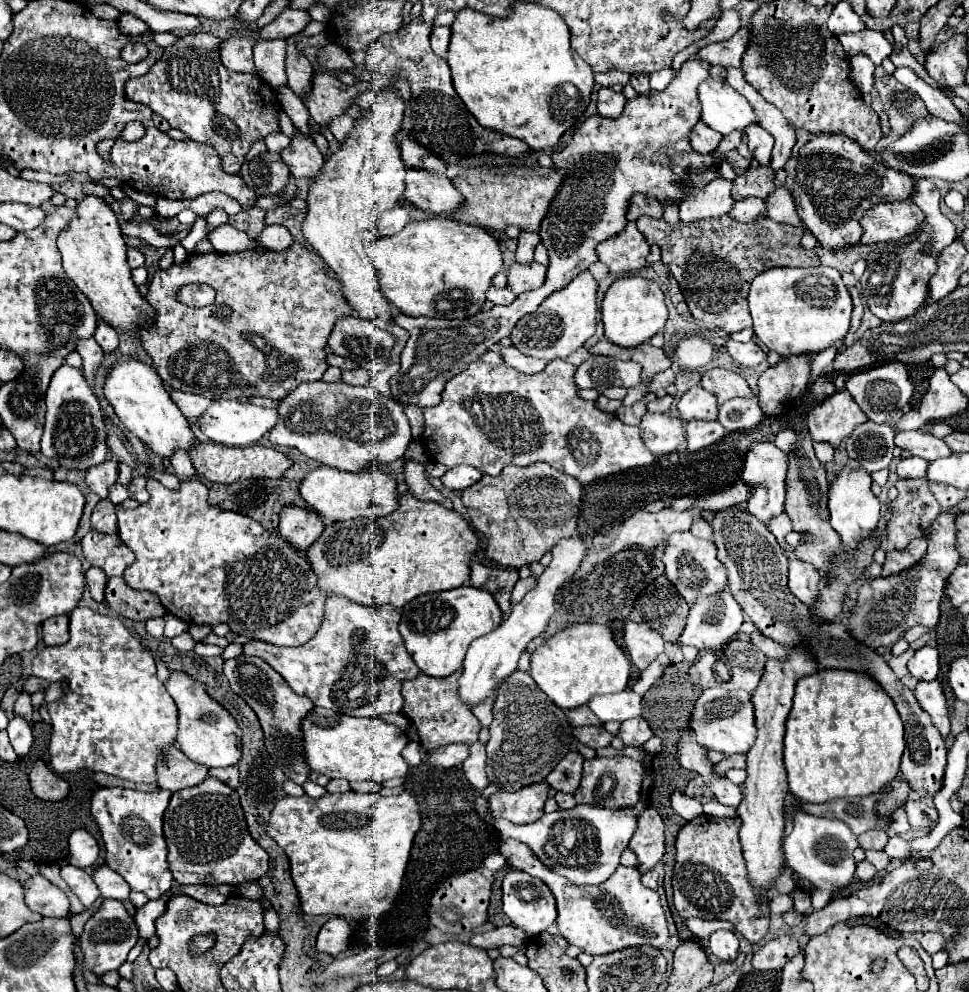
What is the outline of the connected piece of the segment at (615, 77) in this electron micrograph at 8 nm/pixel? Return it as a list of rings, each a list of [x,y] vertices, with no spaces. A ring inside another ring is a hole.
[[[608,71],[608,73],[596,73],[596,83],[602,87],[612,87],[612,85],[626,85],[630,79],[628,73],[622,71]]]

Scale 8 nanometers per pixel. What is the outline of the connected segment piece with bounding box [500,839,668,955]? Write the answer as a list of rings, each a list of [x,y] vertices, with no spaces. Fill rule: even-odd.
[[[504,839],[500,843],[500,853],[514,869],[526,871],[532,877],[542,879],[552,891],[558,907],[558,929],[560,935],[570,943],[580,947],[588,955],[604,955],[624,947],[652,945],[656,949],[664,947],[668,939],[668,923],[656,891],[640,883],[640,871],[634,867],[618,867],[612,877],[596,887],[572,885],[566,877],[552,873],[522,841]]]

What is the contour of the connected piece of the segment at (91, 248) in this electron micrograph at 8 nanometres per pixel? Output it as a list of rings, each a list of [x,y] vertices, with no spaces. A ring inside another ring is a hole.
[[[86,195],[76,205],[76,217],[66,225],[64,233],[58,237],[58,249],[62,253],[62,265],[74,285],[90,299],[94,311],[100,319],[114,325],[116,329],[126,329],[138,333],[150,323],[152,307],[140,297],[138,287],[130,277],[130,267],[126,263],[126,243],[120,233],[118,219],[110,205],[94,195]]]

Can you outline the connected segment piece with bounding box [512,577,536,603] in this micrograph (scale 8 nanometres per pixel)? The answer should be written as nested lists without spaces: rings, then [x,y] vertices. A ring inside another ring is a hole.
[[[526,577],[526,579],[518,579],[518,583],[514,585],[514,591],[512,591],[512,603],[518,603],[532,587],[534,587],[536,579],[534,577]]]

